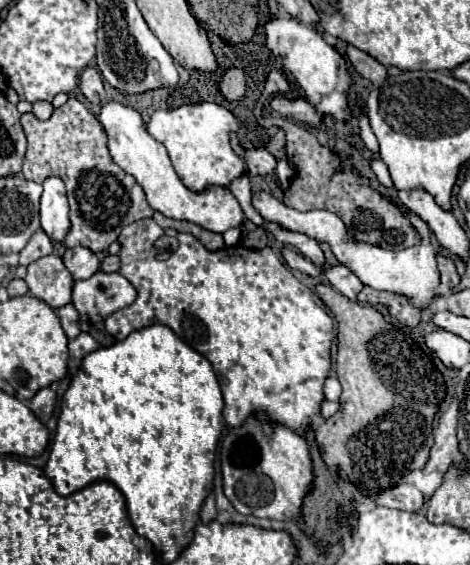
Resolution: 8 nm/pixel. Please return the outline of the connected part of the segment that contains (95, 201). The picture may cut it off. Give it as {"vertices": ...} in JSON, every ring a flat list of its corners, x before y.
{"vertices":[[70,97,62,107,54,109,48,121,38,121,32,113,22,115,22,127,28,137,28,151,22,173,28,181,42,183,46,177,60,177,68,191,72,229,64,241,66,247,86,245,94,253,106,251,122,231,122,227,152,217,142,187,132,175,120,169,108,153,108,137,96,115,84,101]]}

